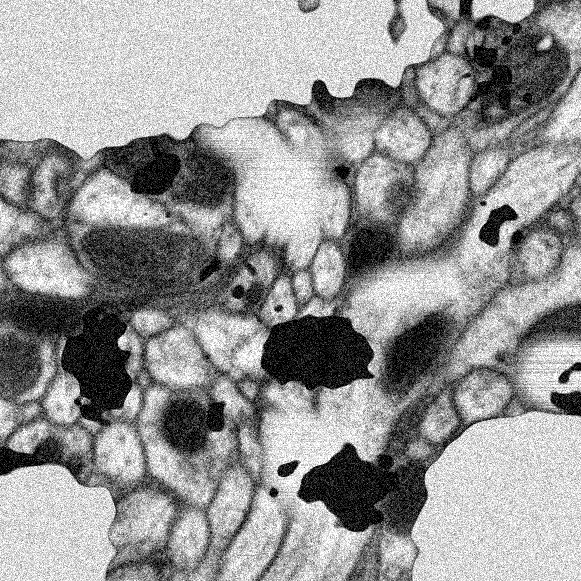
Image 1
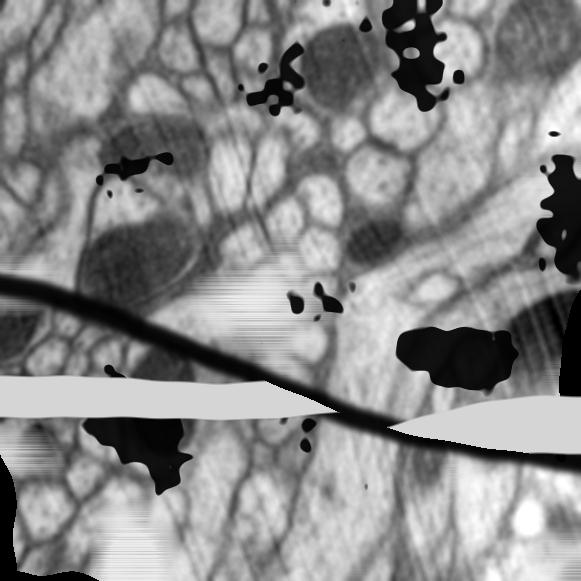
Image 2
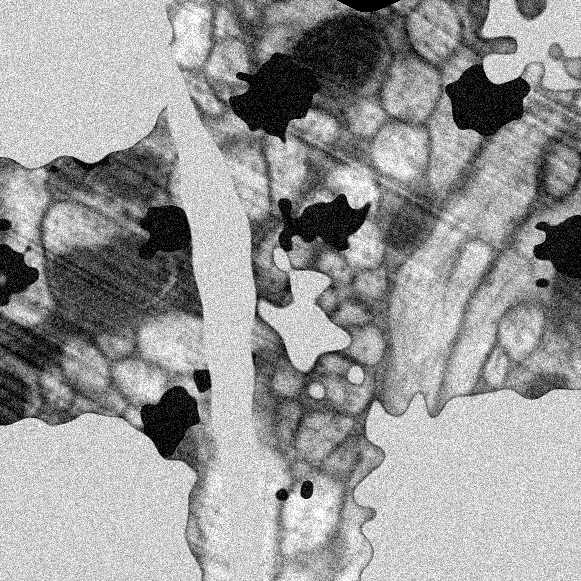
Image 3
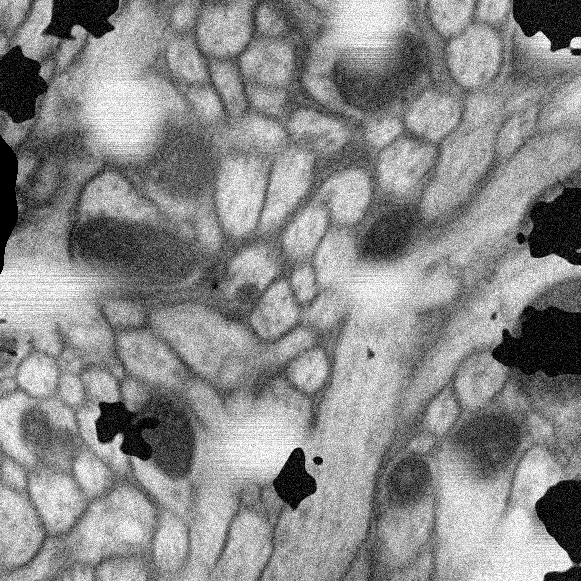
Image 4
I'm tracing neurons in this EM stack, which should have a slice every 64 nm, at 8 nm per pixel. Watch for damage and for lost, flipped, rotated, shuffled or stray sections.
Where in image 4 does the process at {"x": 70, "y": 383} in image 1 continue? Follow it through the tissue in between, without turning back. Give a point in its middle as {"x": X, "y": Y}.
{"x": 38, "y": 373}

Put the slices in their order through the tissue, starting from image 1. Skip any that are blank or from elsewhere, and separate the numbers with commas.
1, 4, 2, 3

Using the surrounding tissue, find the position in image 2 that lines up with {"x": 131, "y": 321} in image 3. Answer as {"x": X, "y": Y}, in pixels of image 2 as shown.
{"x": 140, "y": 308}

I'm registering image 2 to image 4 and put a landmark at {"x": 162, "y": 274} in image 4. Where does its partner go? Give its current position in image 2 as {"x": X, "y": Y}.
{"x": 159, "y": 273}

